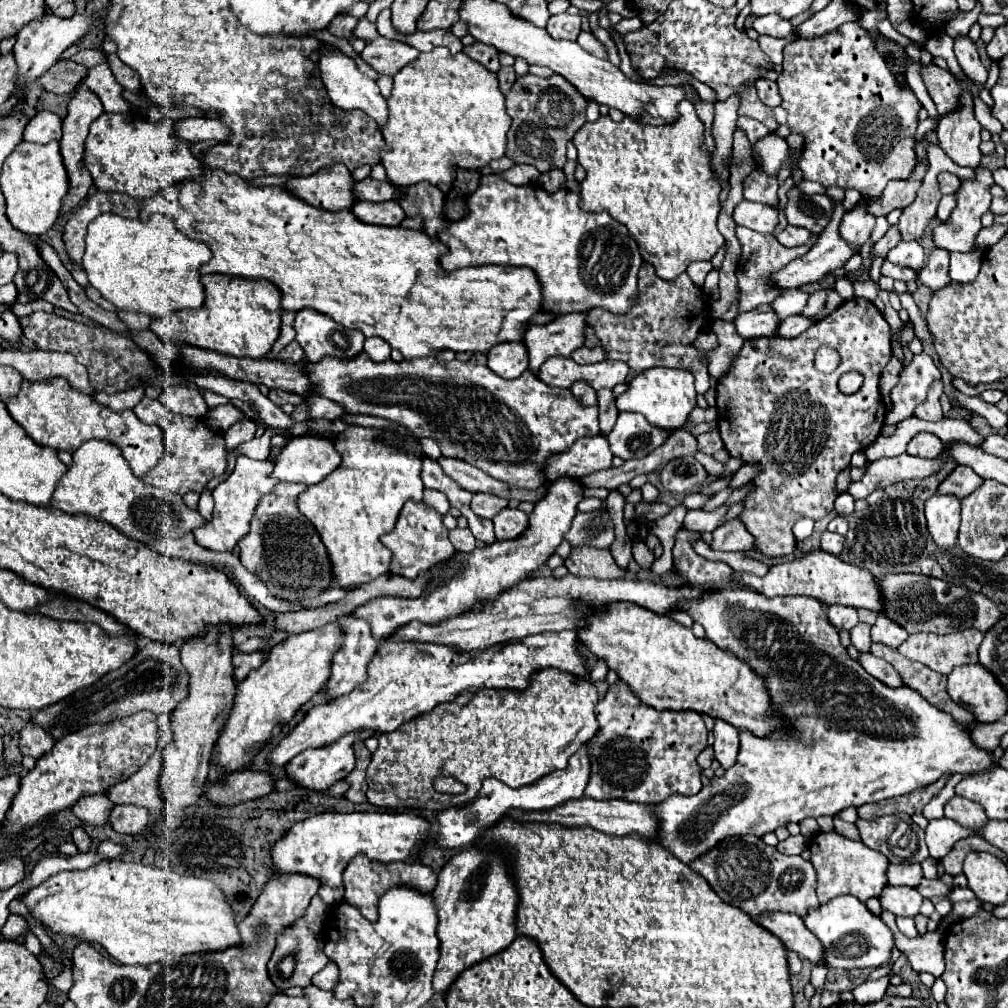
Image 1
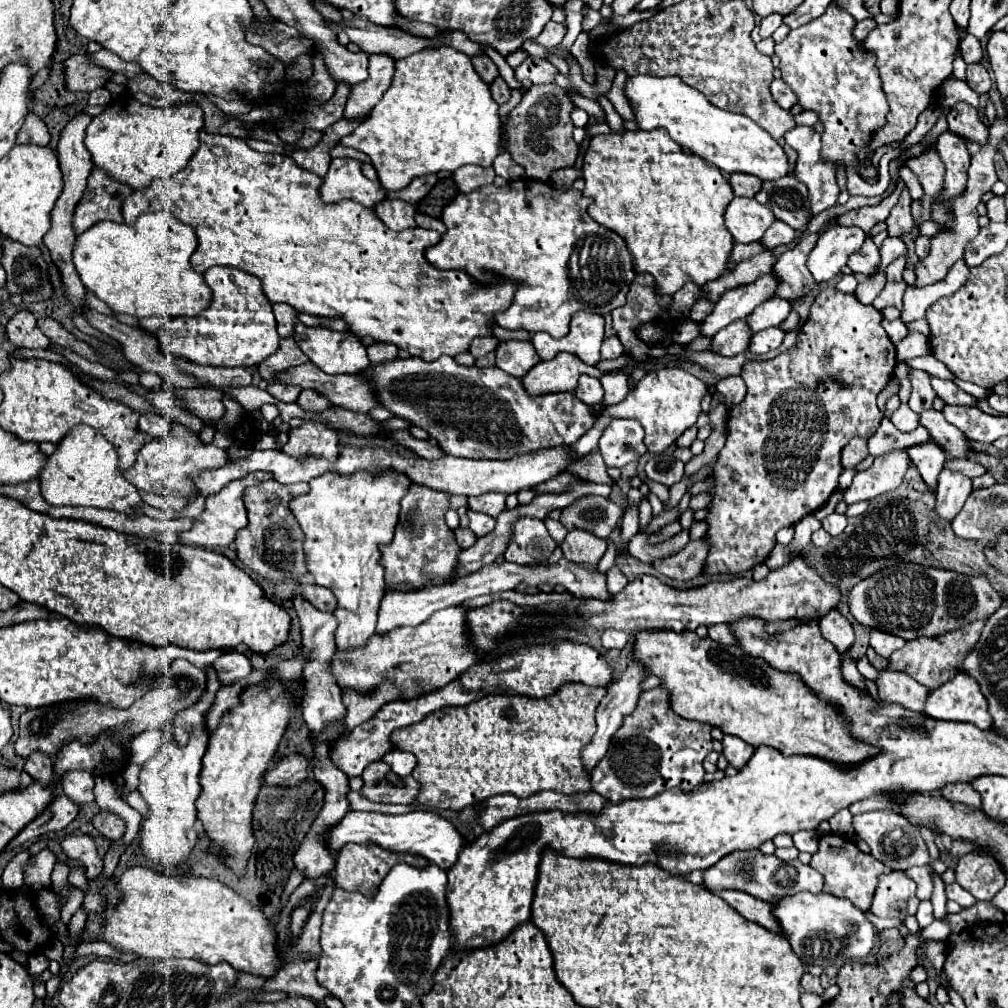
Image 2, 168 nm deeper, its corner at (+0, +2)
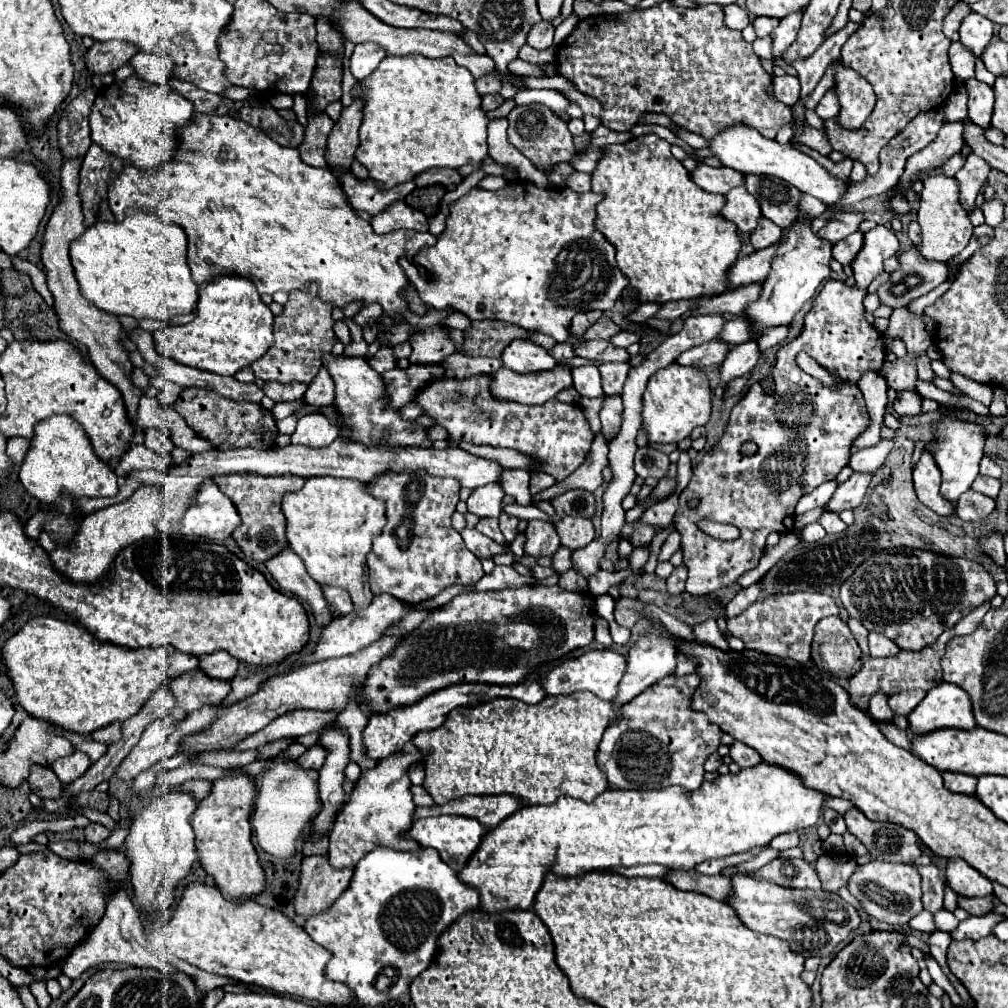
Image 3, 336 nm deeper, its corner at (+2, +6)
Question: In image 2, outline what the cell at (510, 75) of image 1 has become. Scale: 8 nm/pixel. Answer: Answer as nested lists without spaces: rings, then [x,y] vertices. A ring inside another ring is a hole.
[[[497,76],[495,82],[491,84],[491,94],[493,94],[497,104],[505,104],[509,100],[509,96],[511,96],[511,88],[509,88],[509,84],[501,76]]]

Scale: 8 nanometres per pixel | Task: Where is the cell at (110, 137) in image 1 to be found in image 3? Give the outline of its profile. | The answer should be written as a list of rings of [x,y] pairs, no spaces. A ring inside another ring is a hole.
[[[135,74],[127,80],[115,82],[109,88],[103,88],[93,104],[91,112],[91,140],[97,142],[103,150],[123,158],[125,162],[131,162],[139,170],[151,170],[161,166],[169,156],[173,154],[173,146],[177,146],[177,126],[185,126],[193,118],[193,104],[183,98],[179,92],[175,92],[171,86],[159,86],[141,82]]]

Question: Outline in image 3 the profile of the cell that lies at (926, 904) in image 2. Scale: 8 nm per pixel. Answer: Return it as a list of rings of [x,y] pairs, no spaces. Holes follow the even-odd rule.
[[[923,954],[923,958],[926,962],[927,969],[933,981],[947,993],[952,1004],[957,1007],[964,1007],[962,999],[960,998],[952,984],[949,982],[947,977],[944,975],[935,959],[928,954]]]

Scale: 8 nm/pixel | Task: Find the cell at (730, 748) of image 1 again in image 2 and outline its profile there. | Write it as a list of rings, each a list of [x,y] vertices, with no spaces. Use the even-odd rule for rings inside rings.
[[[725,734],[723,736],[723,756],[737,770],[741,770],[749,762],[753,750],[755,748],[753,746],[747,746],[747,742],[743,742],[741,738],[735,738],[731,734]]]

